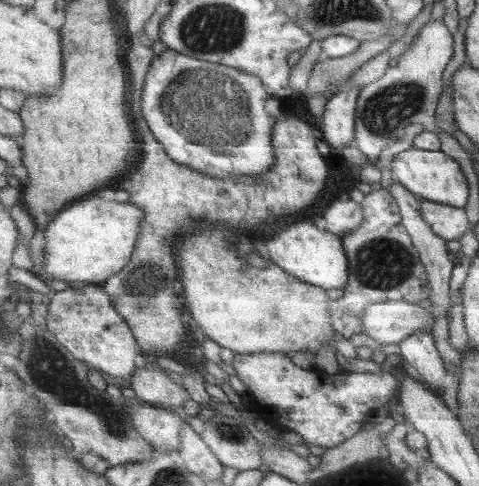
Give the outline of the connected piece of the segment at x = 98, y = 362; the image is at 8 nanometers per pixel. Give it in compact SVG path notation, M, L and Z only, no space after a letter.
M88 285L81 290L71 288L51 296L49 305L49 317L47 324L49 330L62 341L62 345L70 349L80 360L88 363L92 369L98 369L108 373L119 380L127 378L132 381L135 372L139 369L136 358L143 354L143 348L136 338L134 329L130 327L126 318L118 311L113 304L113 297L104 287Z

